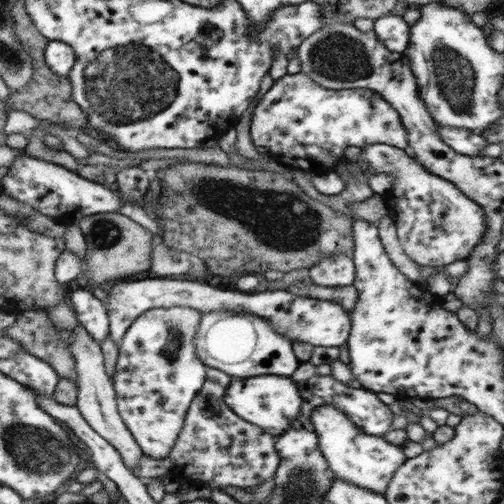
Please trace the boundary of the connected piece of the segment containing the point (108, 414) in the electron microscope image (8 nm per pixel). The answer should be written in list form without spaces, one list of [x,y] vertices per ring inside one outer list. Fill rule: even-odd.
[[[80,324],[74,328],[72,333],[74,340],[70,344],[69,351],[74,355],[76,374],[78,375],[77,404],[75,407],[78,408],[86,422],[121,455],[124,466],[134,473],[134,468],[138,466],[143,451],[118,412],[116,392],[113,381],[106,373],[101,345]]]

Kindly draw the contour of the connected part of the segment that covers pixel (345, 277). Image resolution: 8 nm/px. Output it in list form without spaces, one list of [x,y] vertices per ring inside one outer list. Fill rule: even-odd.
[[[333,254],[320,260],[309,270],[313,284],[326,288],[347,287],[356,280],[353,256]]]

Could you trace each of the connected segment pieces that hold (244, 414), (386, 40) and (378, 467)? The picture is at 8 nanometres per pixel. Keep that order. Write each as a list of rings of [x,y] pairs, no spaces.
[[[283,376],[232,378],[226,387],[223,399],[240,418],[264,429],[266,433],[274,435],[274,438],[278,438],[288,430],[292,423],[290,420],[296,418],[296,414],[300,412],[300,406],[302,406],[302,398],[300,398],[296,384],[290,380],[290,377]]]
[[[399,12],[375,19],[373,31],[390,52],[403,53],[410,44],[410,25]]]
[[[324,404],[312,410],[312,424],[318,434],[318,447],[334,476],[357,487],[385,494],[392,475],[406,461],[403,450],[384,437],[368,435],[356,427],[336,405]]]

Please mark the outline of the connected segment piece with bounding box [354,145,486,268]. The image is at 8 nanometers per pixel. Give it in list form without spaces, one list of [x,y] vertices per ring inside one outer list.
[[[368,145],[362,148],[358,159],[354,162],[360,165],[363,172],[370,175],[386,173],[392,176],[394,185],[385,196],[388,214],[397,226],[398,240],[402,250],[418,265],[444,268],[456,260],[466,260],[471,251],[481,242],[486,222],[480,206],[462,195],[462,192],[450,182],[425,170],[416,159],[405,153],[405,149],[390,145]]]

